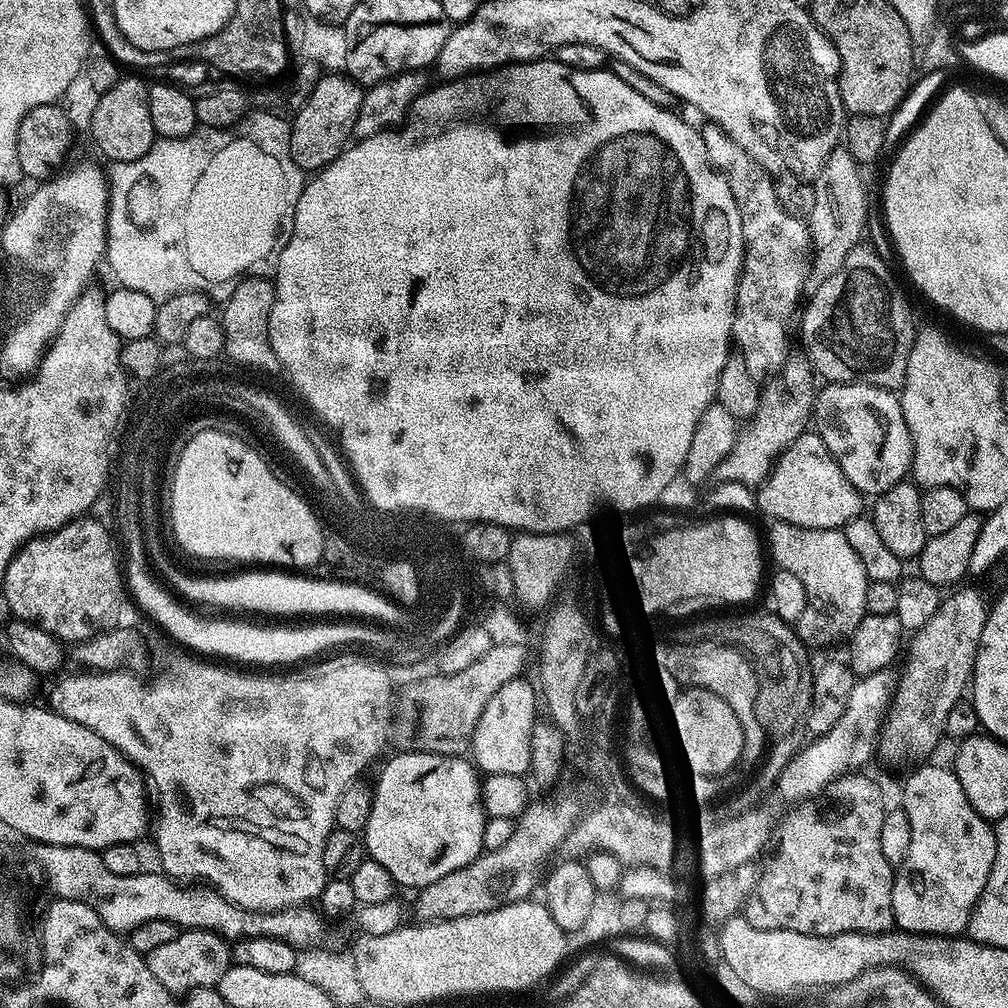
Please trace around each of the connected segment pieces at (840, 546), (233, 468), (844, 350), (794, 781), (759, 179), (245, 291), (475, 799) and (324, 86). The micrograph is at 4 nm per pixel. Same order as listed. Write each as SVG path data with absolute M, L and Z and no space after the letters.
M783 522L771 526L768 536L766 532L767 547L768 544L772 547L771 563L773 560L777 569L785 568L790 574L798 574L806 586L809 601L813 605L821 604L821 608L809 606L795 625L800 641L812 650L851 641L866 614L866 590L870 581L862 558L854 554L841 529L803 528Z
M217 431L202 432L190 438L186 442L185 448L181 450L179 458L177 458L177 466L172 474L170 487L172 487L172 512L170 511L172 532L176 535L177 542L191 556L202 560L218 560L221 562L236 560L232 562L243 562L245 565L250 562L262 562L283 570L312 570L308 568L315 569L317 567L320 549L317 542L318 529L316 522L311 518L308 509L304 508L302 503L300 503L300 500L295 500L295 497L289 495L289 492L285 488L280 487L280 483L272 478L267 462L247 442L239 440L239 438L228 433Z
M857 246L846 254L846 262L842 262L842 266L834 274L830 274L830 278L826 278L826 282L822 282L811 293L812 297L807 300L802 308L802 315L800 320L800 340L804 343L802 348L803 355L807 356L812 364L812 371L817 377L823 378L825 381L833 384L873 384L879 388L886 388L889 390L898 390L904 384L906 378L906 362L910 358L910 350L912 343L918 331L917 325L912 325L912 312L908 309L908 300L904 297L902 289L896 285L896 280L892 277L889 261L884 260L873 250L870 246Z
M891 671L875 672L869 676L861 676L857 679L854 690L850 690L850 702L846 702L846 714L834 722L834 726L824 735L815 737L784 769L780 772L780 780L784 783L784 792L788 796L800 796L796 798L814 798L839 776L846 776L851 770L863 767L871 756L878 752L880 729L883 725L888 705L891 703L894 691L894 676Z
M708 122L703 126L705 128L701 127L699 134L706 146L706 158L713 168L722 173L724 181L730 186L730 194L734 194L734 202L738 206L738 218L742 220L744 262L740 265L740 280L736 283L736 313L732 323L731 343L746 362L746 370L750 370L750 374L758 378L764 378L779 369L789 351L788 323L791 322L792 315L793 320L797 315L798 305L801 303L800 291L805 291L806 277L810 271L808 225L801 217L790 215L780 205L774 194L776 180L772 173L767 172L758 162L754 162L754 158L750 158L750 154L746 154L746 150L742 150L742 146L738 146L738 142L734 142L734 138L727 136L718 125Z
M245 276L240 285L230 294L230 298L223 301L224 316L219 317L220 325L224 331L224 356L233 364L244 364L248 370L257 368L260 372L281 371L280 359L274 354L268 337L268 323L270 322L270 310L274 306L274 294L276 285L271 279L263 276Z
M400 752L381 770L380 777L377 778L376 784L374 783L372 809L362 833L362 844L371 859L378 861L382 866L386 866L386 870L390 870L390 878L394 878L401 889L419 890L430 886L430 882L438 882L438 878L446 878L446 874L466 866L475 856L479 856L483 849L482 830L484 829L486 813L484 811L484 801L480 798L482 784L478 779L477 769L467 759L465 759L466 761L464 759L463 755L443 756L442 754L430 754L429 752Z
M321 75L313 88L313 92L306 98L304 104L299 105L296 117L291 117L290 123L290 154L292 161L305 173L312 174L324 168L332 160L340 157L346 145L353 139L354 122L358 118L358 106L362 106L365 89L357 84L351 76Z

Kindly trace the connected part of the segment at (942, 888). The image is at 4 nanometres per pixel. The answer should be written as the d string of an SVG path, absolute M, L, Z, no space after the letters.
M921 763L904 784L902 807L910 818L910 850L906 850L906 858L899 864L892 882L895 927L902 932L918 932L921 936L959 937L967 929L982 890L986 890L994 866L996 829L970 806L970 798L966 798L966 790L962 790L955 771L932 763Z

